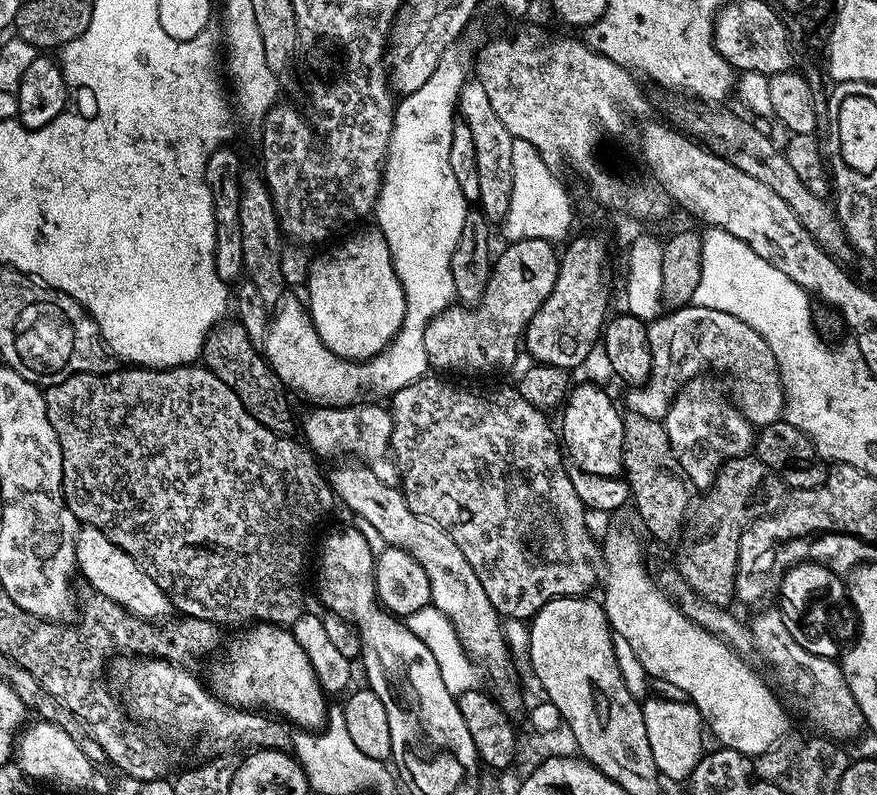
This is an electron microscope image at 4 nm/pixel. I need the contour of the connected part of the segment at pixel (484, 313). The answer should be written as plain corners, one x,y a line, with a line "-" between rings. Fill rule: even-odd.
542,239
511,241
506,247
493,263
482,302
473,306
449,305
426,328
423,342
433,369
444,370
446,374
466,370
488,372
515,364
525,329
542,302
553,292
560,269
560,256
551,241

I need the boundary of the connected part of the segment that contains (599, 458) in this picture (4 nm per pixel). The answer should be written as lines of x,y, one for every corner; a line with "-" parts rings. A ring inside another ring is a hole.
580,384
571,389
567,400
562,405
564,421
560,428
564,431
564,444
572,455
571,463
577,468
586,470
590,474
603,476
620,476
624,471
624,418
621,409
616,409
616,404
596,384

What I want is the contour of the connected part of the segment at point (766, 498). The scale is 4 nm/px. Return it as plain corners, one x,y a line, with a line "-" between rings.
755,455
739,456
728,460
720,468
720,473
712,482
712,487
703,493
704,501
700,509
691,517
690,523
685,527
679,541
680,549
676,552
674,567
680,573
681,578
692,587
706,602
728,606
733,603
736,595
736,571
738,571
738,546
742,534
753,522
760,520
763,516
770,516
777,512
786,499
786,485
781,473
770,470
757,460

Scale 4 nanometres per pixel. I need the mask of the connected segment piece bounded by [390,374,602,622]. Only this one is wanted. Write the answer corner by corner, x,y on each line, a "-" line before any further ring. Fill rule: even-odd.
425,374
420,380
410,382
404,389
398,390
390,396
390,411
392,413
392,454
400,465
402,473
402,491
404,500
414,510
414,514
424,516
430,522
437,524
466,554
466,562
474,566
474,574
478,574
478,582
482,582
482,590
486,590
486,598
494,606
494,610
500,613
501,617
508,620
531,621
539,609
552,599
560,599
563,596
583,596
587,597
592,591
591,588
598,584
598,577
602,572
602,548
592,537
592,532
588,529
588,520
584,503
574,495
567,487
561,486
552,496
552,521
544,528
544,560
535,560
532,552
528,549
528,540
524,537
524,527
528,524
528,515
532,512
532,507
536,504
539,496
548,496
552,492
552,484
548,481
548,451
552,448
552,428
548,425
548,420
541,409
536,408
515,387
512,388
492,388
489,392
471,392
468,388
459,388
456,384
451,384
451,379
439,380
439,375
-
492,404
509,404
512,407
512,416
492,416

